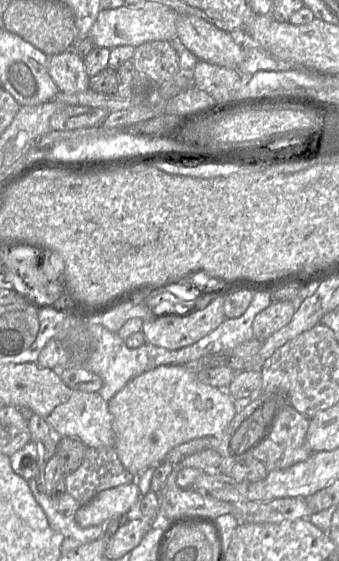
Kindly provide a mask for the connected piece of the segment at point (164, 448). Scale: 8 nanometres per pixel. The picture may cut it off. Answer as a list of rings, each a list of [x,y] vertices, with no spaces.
[[[161,365],[133,378],[108,401],[113,417],[115,451],[123,466],[134,477],[162,463],[167,453],[182,443],[223,433],[236,416],[234,399],[230,394],[225,389],[202,383],[196,373],[183,365]]]

